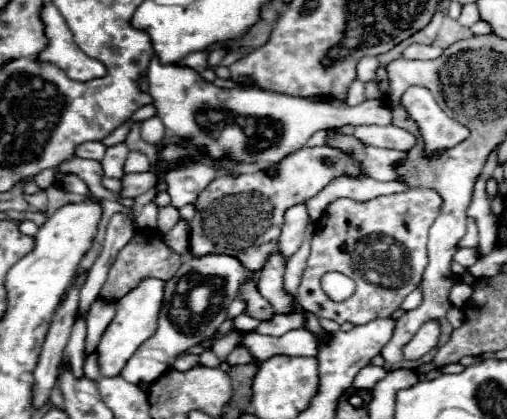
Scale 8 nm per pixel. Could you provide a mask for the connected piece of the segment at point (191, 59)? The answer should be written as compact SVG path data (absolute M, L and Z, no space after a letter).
M193 52L193 56L185 56L185 60L181 60L181 64L195 68L197 72L203 72L207 68L207 56L209 56L209 52Z

